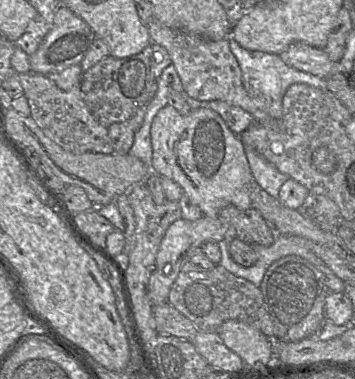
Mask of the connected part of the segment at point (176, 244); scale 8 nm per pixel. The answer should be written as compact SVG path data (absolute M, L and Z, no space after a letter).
M202 216L195 221L180 218L168 227L160 244L155 268L149 280L149 299L152 302L152 313L154 305L167 302L171 287L183 264L190 259L192 252L206 242L219 242L223 239L231 239L231 228L219 218Z

